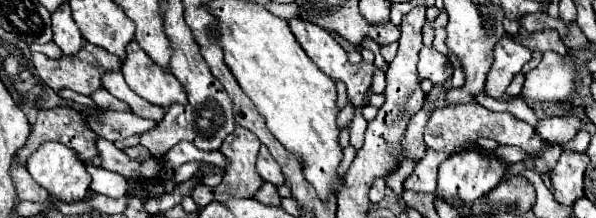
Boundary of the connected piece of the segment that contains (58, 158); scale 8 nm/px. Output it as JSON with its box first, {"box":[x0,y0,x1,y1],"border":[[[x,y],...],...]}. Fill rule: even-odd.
{"box":[26,142,90,202],"border":[[[46,142],[26,164],[30,176],[62,202],[80,202],[88,194],[90,174],[82,160],[62,144]]]}

